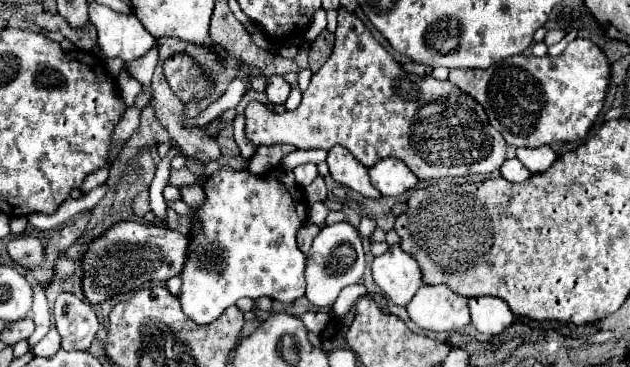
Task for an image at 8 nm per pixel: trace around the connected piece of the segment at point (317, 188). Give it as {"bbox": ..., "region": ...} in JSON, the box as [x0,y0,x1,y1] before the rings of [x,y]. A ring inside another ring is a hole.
{"bbox":[305,176,327,204],"region":[[[317,176],[315,182],[309,188],[305,188],[305,194],[307,194],[309,204],[327,200],[327,188],[325,188],[325,182],[323,182],[323,176]]]}

